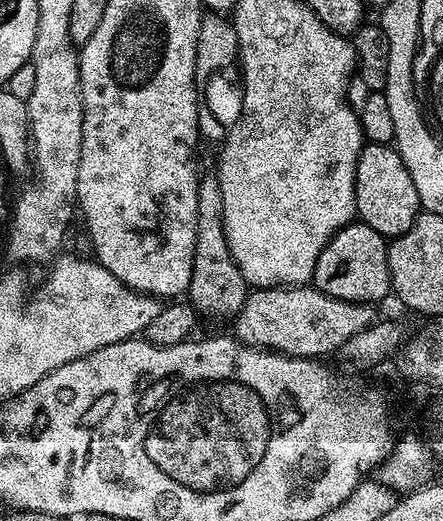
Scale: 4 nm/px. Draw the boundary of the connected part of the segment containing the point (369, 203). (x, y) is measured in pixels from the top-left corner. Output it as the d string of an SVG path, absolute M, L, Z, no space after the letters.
M377 142L365 145L356 165L356 213L359 221L391 240L411 228L421 210L418 188L414 188L414 180L410 180L410 172L406 172L406 164L402 164L402 156L395 145L383 146Z

